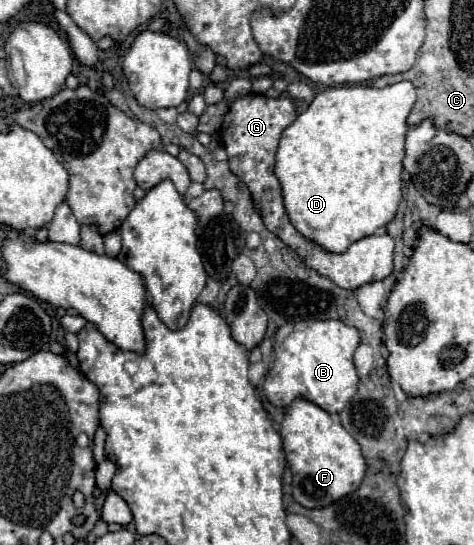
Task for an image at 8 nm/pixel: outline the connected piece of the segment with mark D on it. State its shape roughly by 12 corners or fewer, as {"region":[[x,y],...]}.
{"region":[[411,81],[329,87],[275,175],[303,237],[343,253],[401,201]]}

